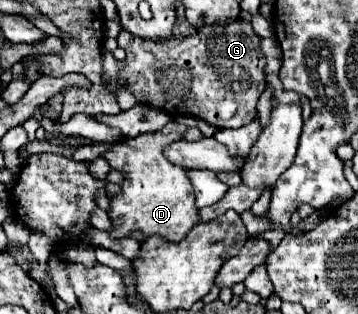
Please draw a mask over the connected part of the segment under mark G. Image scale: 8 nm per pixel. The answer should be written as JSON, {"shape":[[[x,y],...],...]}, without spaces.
{"shape":[[[179,19],[173,39],[165,43],[153,43],[127,31],[119,33],[117,43],[127,51],[123,67],[108,51],[102,57],[103,81],[113,95],[119,93],[119,79],[123,79],[139,103],[163,107],[171,117],[201,117],[217,129],[241,127],[255,117],[257,99],[267,81],[263,77],[265,59],[259,51],[259,37],[253,33],[251,23],[231,21],[227,25],[193,29],[185,19]]]}

